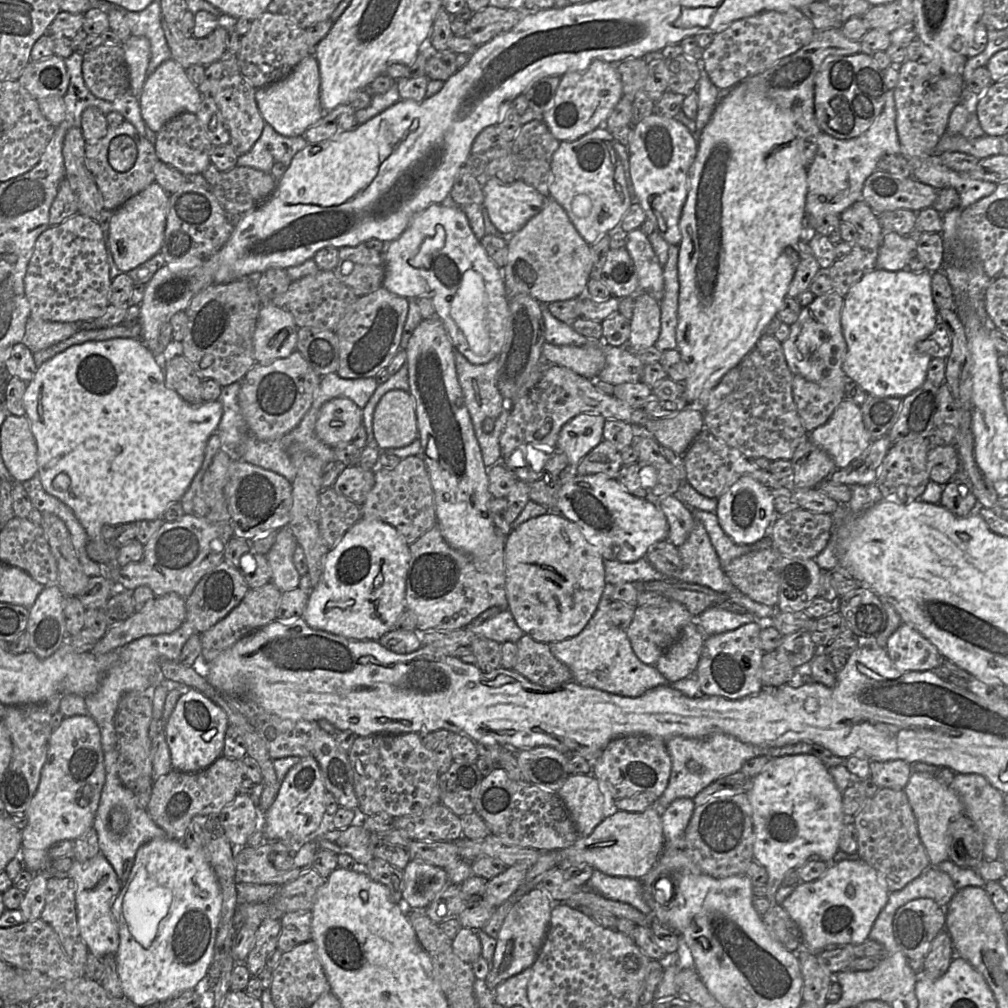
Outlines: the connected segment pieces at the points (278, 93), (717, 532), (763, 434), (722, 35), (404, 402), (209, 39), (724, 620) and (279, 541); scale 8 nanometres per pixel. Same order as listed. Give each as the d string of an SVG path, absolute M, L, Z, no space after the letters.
M314 53L303 58L283 79L256 89L256 103L265 122L280 135L303 136L324 115L320 101L320 70Z
M689 508L696 521L700 521L719 557L723 570L732 560L749 553L752 550L760 550L773 546L772 537L764 536L754 544L737 544L721 528L717 514L701 509Z
M763 334L755 347L737 366L740 370L737 385L718 407L704 412L704 428L750 460L758 457L768 458L770 461L791 460L798 445L808 439L809 434L802 424L792 397L793 374L787 366L781 343L774 335Z
M789 8L785 12L761 12L736 20L716 33L710 45L703 49L704 67L719 90L733 88L806 46L815 32L812 21L797 8Z
M395 389L380 399L373 415L373 432L379 450L402 448L418 438L415 402L409 392Z
M162 19L162 28L172 59L185 70L192 65L208 66L219 61L228 51L229 32L216 28L205 38L195 38L185 35L177 23L168 23Z
M711 606L695 617L695 622L705 636L724 633L756 620L754 616L733 615L728 610Z
M288 526L277 532L275 543L266 558L271 568L271 582L284 593L299 586L301 576L293 563L293 554L298 544Z

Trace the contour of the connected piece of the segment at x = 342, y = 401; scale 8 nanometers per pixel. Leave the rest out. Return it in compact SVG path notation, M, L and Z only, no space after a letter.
M338 397L326 402L320 409L315 424L319 440L334 448L348 444L362 424L362 409L352 400Z

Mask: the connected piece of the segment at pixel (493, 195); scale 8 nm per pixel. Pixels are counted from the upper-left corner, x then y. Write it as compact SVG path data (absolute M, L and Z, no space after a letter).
M486 179L482 181L482 188L484 193L482 207L487 210L495 227L508 237L519 231L532 217L537 215L548 198L521 179L511 183L503 183L497 179Z

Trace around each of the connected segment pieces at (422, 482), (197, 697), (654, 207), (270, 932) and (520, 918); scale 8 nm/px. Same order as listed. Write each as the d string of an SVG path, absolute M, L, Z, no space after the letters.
M410 456L392 470L377 471L374 486L360 507L362 518L377 519L393 526L408 545L413 544L437 524L434 491L423 458Z
M190 688L177 701L164 729L172 768L183 773L196 773L211 766L223 754L228 726L224 710L198 690Z
M651 114L633 125L628 144L630 174L637 201L670 245L681 242L680 218L689 188L689 170L698 147L696 135L675 118Z
M265 919L258 927L253 948L244 962L252 976L265 968L267 957L277 949L280 933L278 919Z
M540 886L526 892L513 903L495 938L492 966L485 980L489 989L493 991L504 980L533 965L549 926L553 904Z

